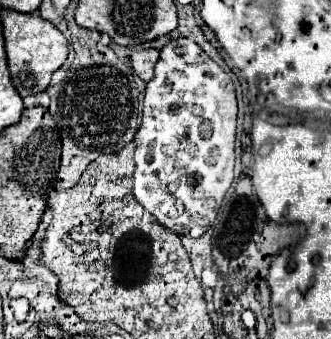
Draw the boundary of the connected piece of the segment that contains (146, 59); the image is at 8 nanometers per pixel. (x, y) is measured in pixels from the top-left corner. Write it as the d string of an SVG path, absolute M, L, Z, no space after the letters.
M150 48L150 50L140 50L140 52L134 52L134 54L130 56L134 72L136 72L144 82L150 82L150 78L154 78L154 64L158 62L158 56L160 56L160 52L154 50L154 48Z

